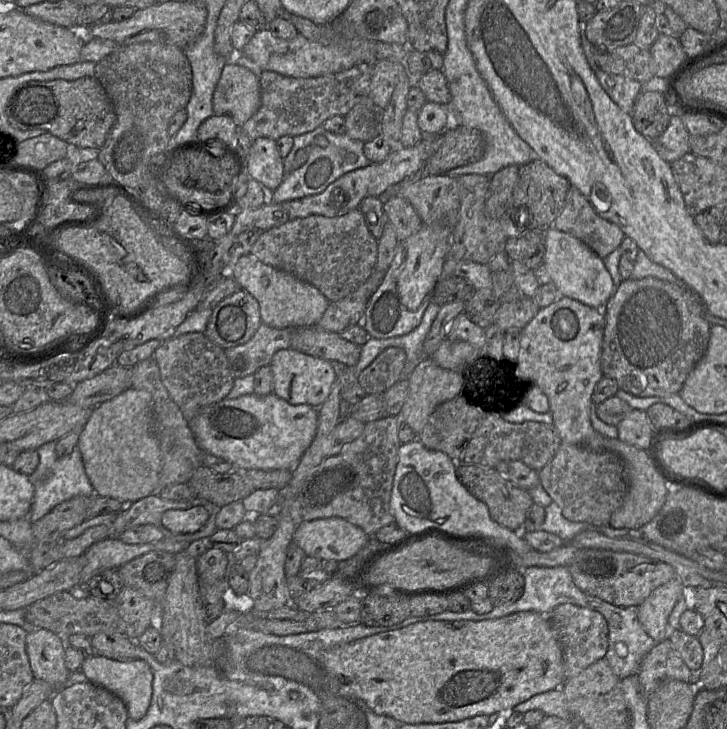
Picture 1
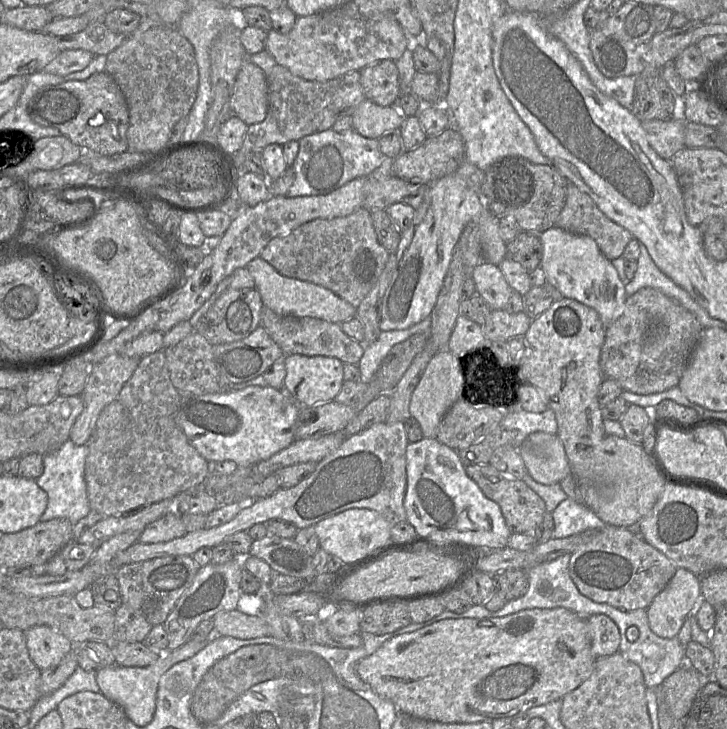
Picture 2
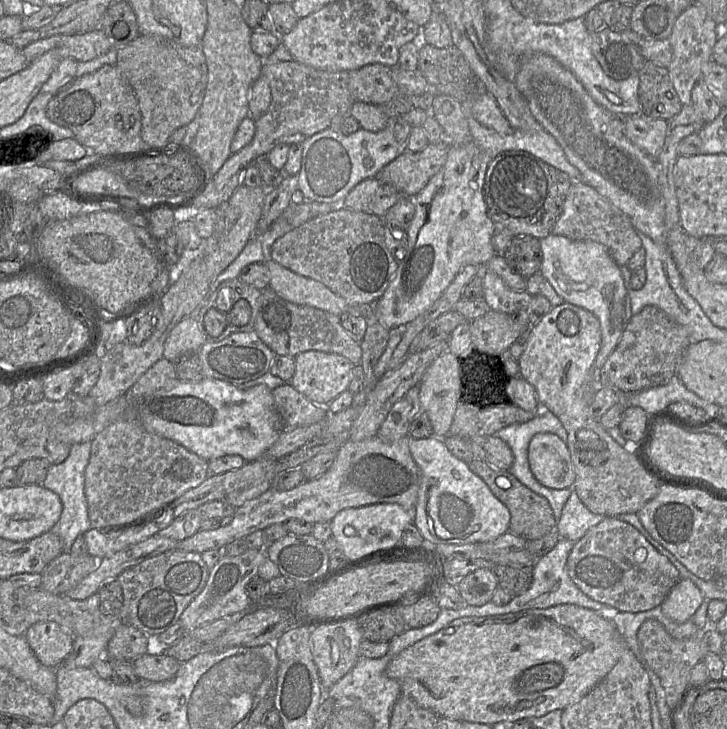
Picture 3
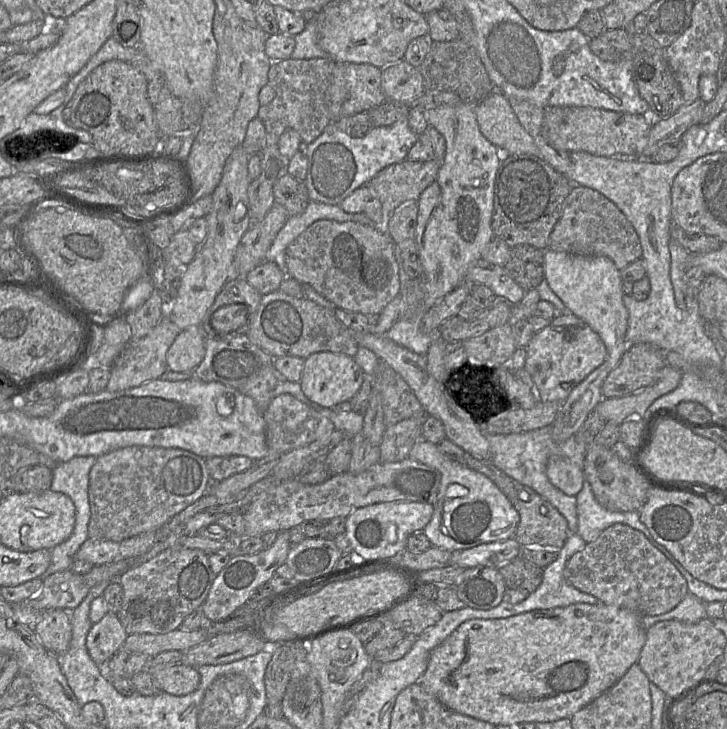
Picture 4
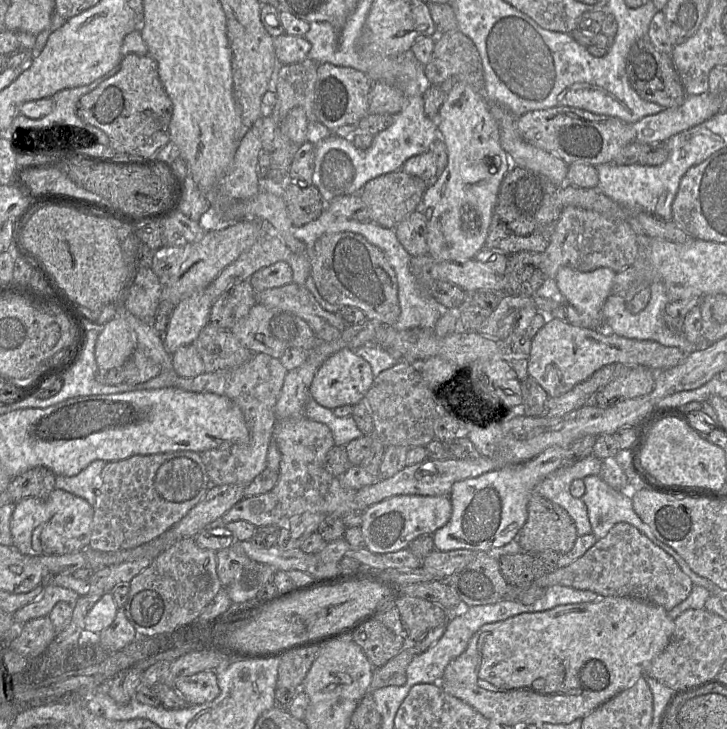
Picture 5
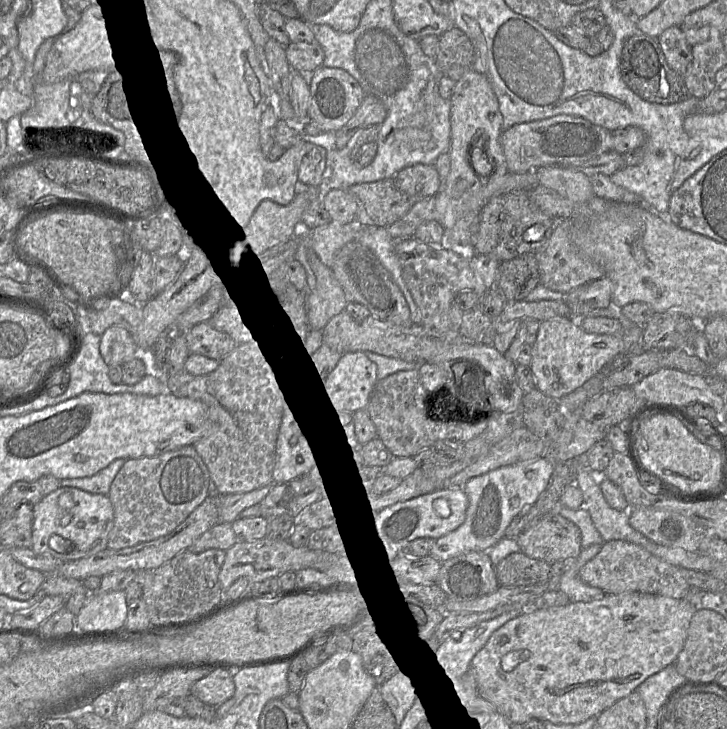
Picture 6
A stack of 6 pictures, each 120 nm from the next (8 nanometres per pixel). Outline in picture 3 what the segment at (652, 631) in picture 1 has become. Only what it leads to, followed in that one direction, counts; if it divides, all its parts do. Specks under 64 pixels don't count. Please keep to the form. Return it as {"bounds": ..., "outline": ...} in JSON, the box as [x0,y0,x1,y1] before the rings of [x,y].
{"bounds":[660,579,704,623],"outline":[[[680,579],[660,604],[661,610],[676,623],[689,621],[704,601],[699,588],[690,579]]]}

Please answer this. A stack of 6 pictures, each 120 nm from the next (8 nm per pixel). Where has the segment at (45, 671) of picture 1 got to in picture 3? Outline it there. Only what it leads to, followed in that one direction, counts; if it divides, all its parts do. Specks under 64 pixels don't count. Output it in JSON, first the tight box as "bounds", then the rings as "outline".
{"bounds":[24,621,74,669],"outline":[[[54,621],[33,624],[24,637],[39,662],[52,669],[56,669],[73,648],[74,637]]]}

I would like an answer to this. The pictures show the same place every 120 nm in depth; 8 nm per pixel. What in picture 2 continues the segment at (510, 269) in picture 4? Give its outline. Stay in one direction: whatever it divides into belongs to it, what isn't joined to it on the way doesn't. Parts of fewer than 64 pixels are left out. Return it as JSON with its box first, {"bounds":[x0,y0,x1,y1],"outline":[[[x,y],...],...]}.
{"bounds":[506,232,543,273],"outline":[[[520,232],[511,242],[506,244],[506,259],[517,262],[528,273],[540,267],[543,246],[539,235]]]}

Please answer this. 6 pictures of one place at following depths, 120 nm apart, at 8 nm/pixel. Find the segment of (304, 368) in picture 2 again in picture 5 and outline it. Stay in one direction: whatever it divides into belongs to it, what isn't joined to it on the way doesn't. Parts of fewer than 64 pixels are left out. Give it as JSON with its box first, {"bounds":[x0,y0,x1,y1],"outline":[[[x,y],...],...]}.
{"bounds":[309,348,374,410],"outline":[[[344,348],[319,367],[309,387],[309,397],[331,410],[344,405],[354,406],[366,397],[374,378],[369,362],[358,356],[354,350]]]}

